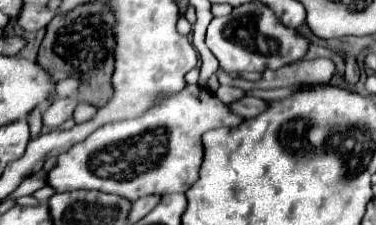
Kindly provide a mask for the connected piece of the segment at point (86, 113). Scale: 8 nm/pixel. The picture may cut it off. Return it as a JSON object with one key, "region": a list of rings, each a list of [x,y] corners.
{"region":[[[81,103],[81,107],[77,107],[73,119],[75,119],[75,123],[83,123],[83,121],[91,119],[95,113],[97,113],[97,109],[95,109],[93,105],[89,105],[89,103]]]}

